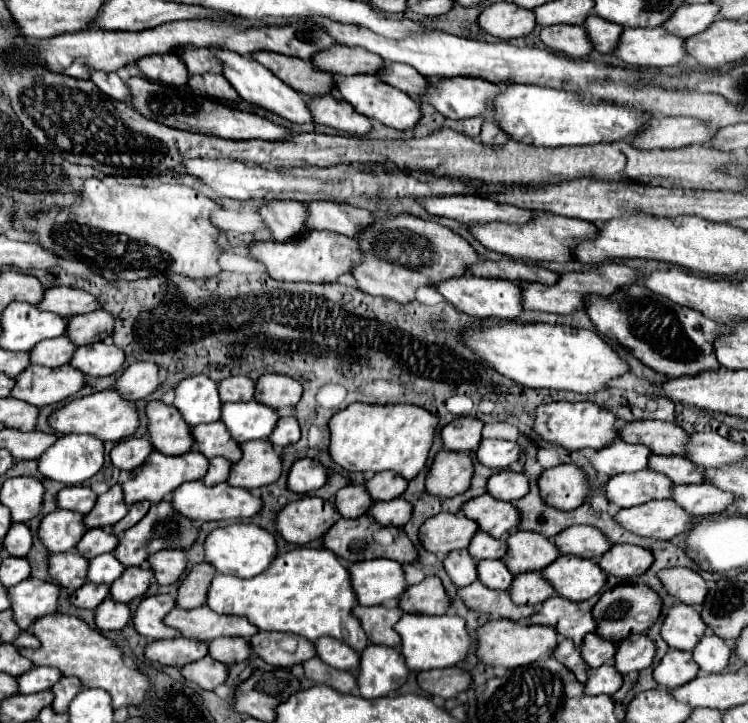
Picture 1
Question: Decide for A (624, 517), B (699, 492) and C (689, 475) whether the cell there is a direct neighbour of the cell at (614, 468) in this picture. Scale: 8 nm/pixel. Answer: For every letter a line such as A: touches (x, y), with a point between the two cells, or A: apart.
A: apart
B: apart
C: touches (648, 460)

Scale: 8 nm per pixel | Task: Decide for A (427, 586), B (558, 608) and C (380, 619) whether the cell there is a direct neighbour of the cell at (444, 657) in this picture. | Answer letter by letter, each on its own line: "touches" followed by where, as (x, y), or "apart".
A: touches (424, 614)
B: apart
C: touches (398, 632)

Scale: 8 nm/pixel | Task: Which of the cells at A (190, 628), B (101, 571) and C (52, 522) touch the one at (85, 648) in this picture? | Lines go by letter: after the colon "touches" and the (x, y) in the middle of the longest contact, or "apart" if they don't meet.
A: apart
B: apart
C: apart

